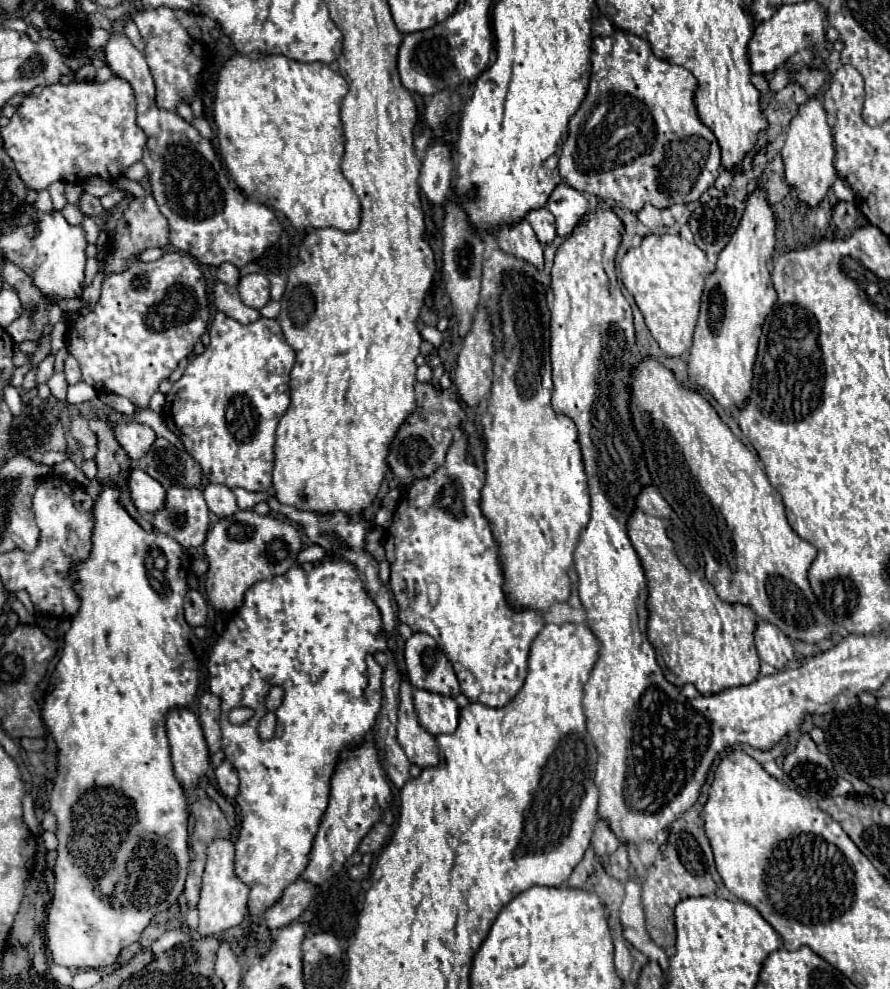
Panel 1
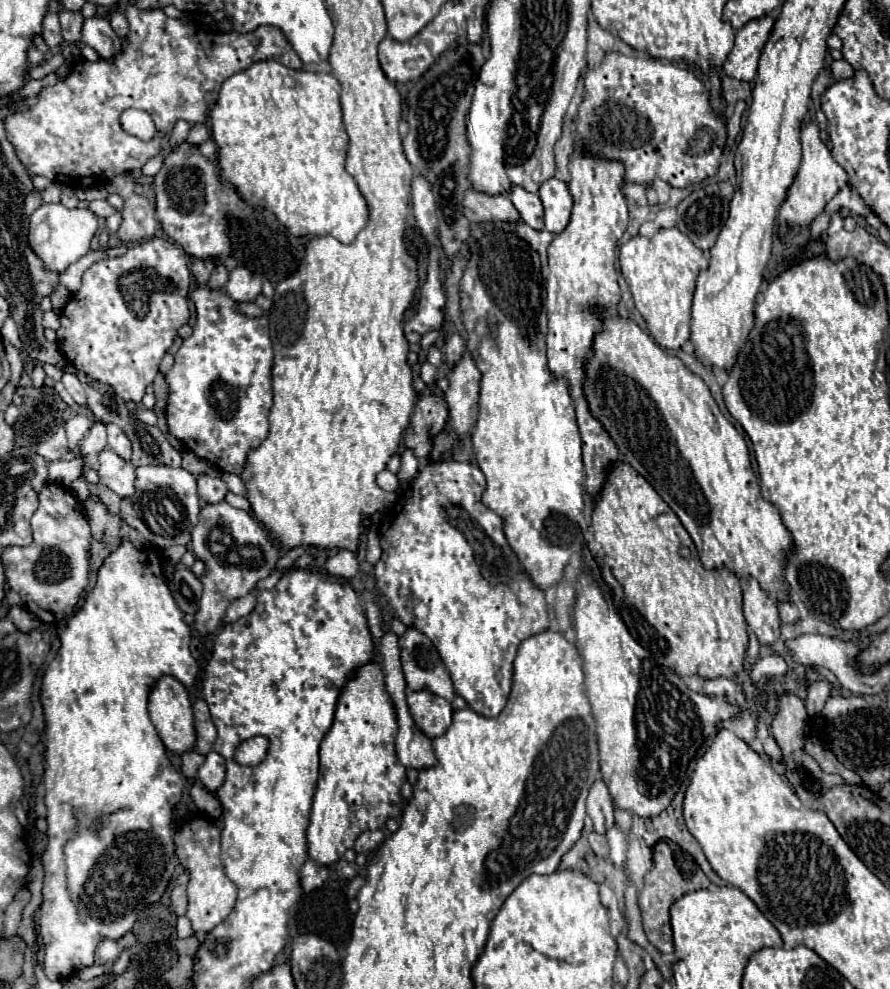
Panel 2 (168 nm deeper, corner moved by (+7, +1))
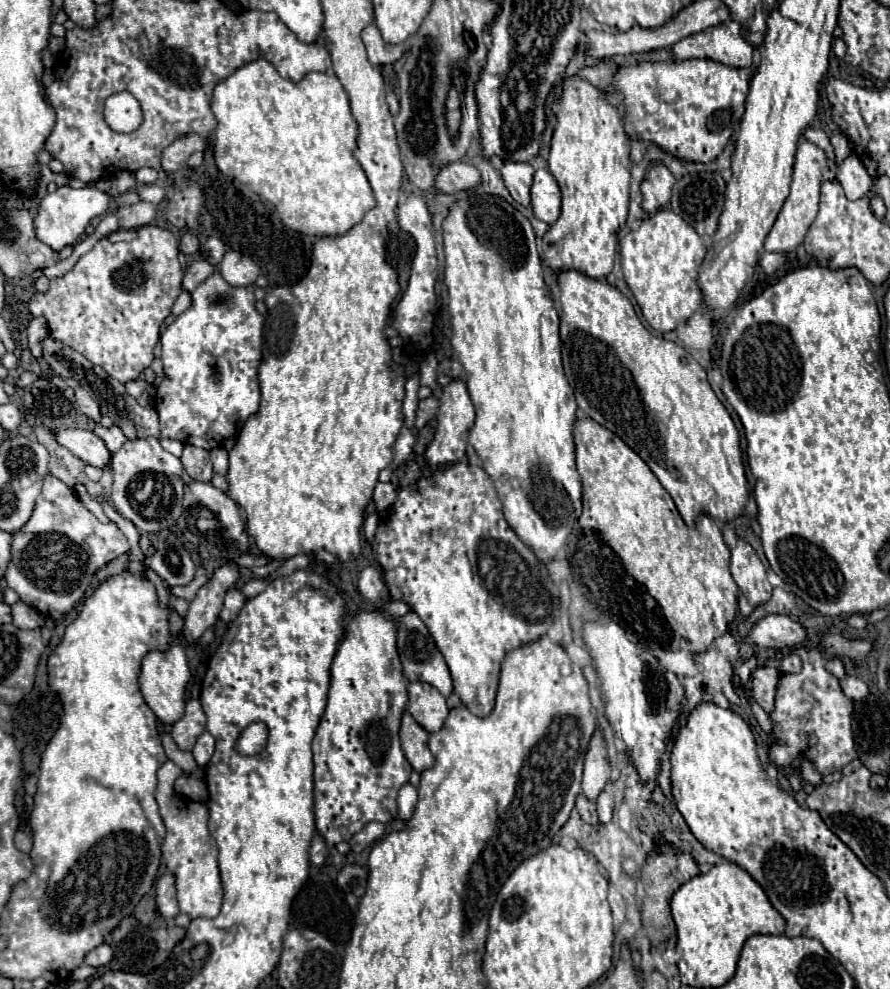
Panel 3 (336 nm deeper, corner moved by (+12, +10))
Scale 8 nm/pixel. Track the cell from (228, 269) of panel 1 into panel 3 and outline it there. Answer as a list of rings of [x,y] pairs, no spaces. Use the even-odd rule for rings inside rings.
[[[199,259],[199,261],[195,261],[189,269],[187,269],[187,275],[185,275],[185,279],[183,279],[183,289],[187,289],[189,293],[199,285],[199,283],[203,283],[209,275],[213,275],[217,271],[217,267],[215,265],[211,265],[209,261],[205,261],[205,259]]]

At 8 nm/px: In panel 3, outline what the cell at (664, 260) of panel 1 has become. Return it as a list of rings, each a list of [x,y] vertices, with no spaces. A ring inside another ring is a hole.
[[[661,209],[657,211],[653,217],[647,217],[639,229],[627,233],[621,241],[621,267],[623,267],[623,275],[625,281],[635,297],[635,301],[639,303],[643,317],[647,319],[647,323],[659,331],[659,333],[669,333],[675,331],[679,323],[687,321],[701,305],[701,293],[697,289],[697,269],[707,253],[703,239],[695,233],[693,227],[689,227],[679,215],[675,215],[671,209]]]

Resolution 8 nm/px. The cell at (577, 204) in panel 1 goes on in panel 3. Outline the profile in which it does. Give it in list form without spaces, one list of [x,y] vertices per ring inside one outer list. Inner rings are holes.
[[[537,169],[531,187],[531,207],[533,215],[549,225],[553,225],[561,215],[561,189],[547,169]]]

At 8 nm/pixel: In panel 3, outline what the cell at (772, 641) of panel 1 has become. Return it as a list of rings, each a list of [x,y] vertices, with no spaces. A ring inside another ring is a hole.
[[[737,541],[731,549],[731,575],[751,607],[759,607],[771,599],[773,587],[757,553],[745,541]]]

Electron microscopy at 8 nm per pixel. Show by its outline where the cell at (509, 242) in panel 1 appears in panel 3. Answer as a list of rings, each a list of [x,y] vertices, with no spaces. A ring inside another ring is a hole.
[[[459,161],[441,169],[441,173],[437,175],[435,187],[443,193],[455,195],[459,191],[469,191],[479,183],[481,183],[481,173],[477,171],[477,167]]]

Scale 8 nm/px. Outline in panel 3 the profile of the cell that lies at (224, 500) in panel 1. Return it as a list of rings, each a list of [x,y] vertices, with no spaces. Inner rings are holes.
[[[185,445],[183,455],[181,455],[181,463],[185,467],[185,473],[193,479],[193,481],[201,481],[201,483],[211,483],[215,471],[209,459],[209,451],[193,447],[193,445]]]

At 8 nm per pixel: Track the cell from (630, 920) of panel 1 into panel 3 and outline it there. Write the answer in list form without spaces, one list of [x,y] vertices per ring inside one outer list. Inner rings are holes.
[[[603,791],[603,793],[597,797],[595,805],[597,805],[597,813],[599,813],[599,823],[601,823],[601,825],[611,823],[611,819],[613,819],[613,805],[615,805],[613,795],[611,795],[609,791]]]

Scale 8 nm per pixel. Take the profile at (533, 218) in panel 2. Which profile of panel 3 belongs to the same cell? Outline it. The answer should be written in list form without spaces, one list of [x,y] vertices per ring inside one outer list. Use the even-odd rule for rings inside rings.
[[[505,161],[503,169],[501,169],[501,177],[503,177],[505,187],[509,189],[511,197],[523,207],[531,207],[529,187],[533,185],[533,173],[535,173],[535,169],[529,163]]]

